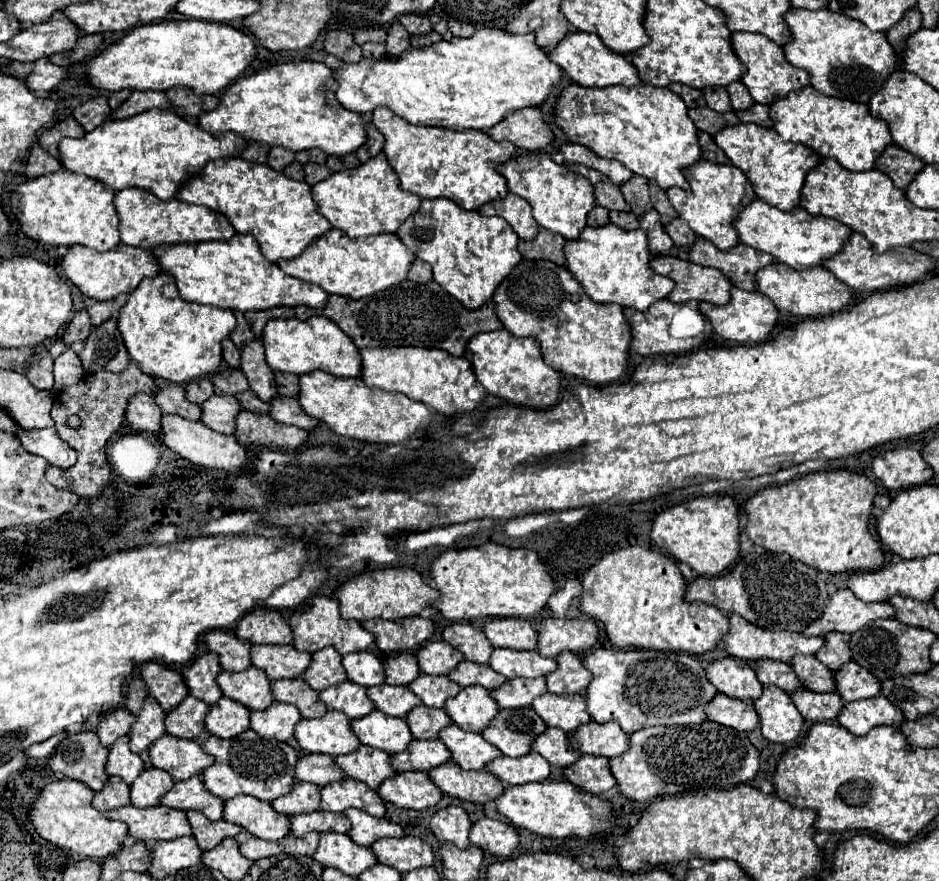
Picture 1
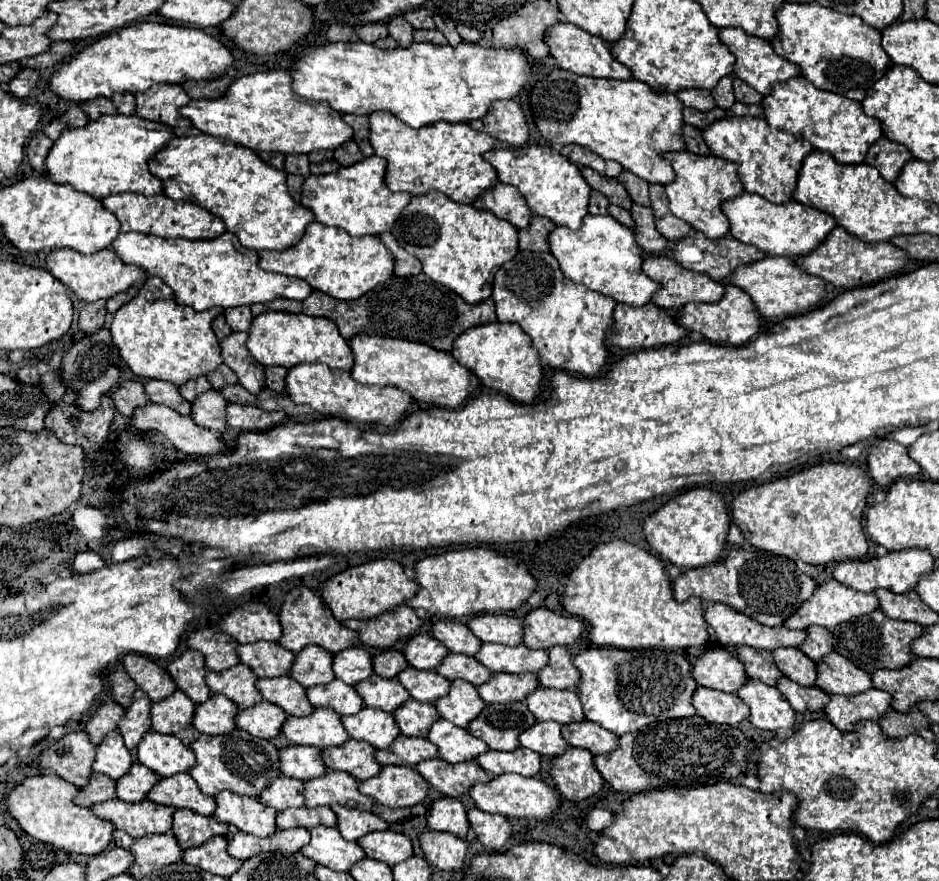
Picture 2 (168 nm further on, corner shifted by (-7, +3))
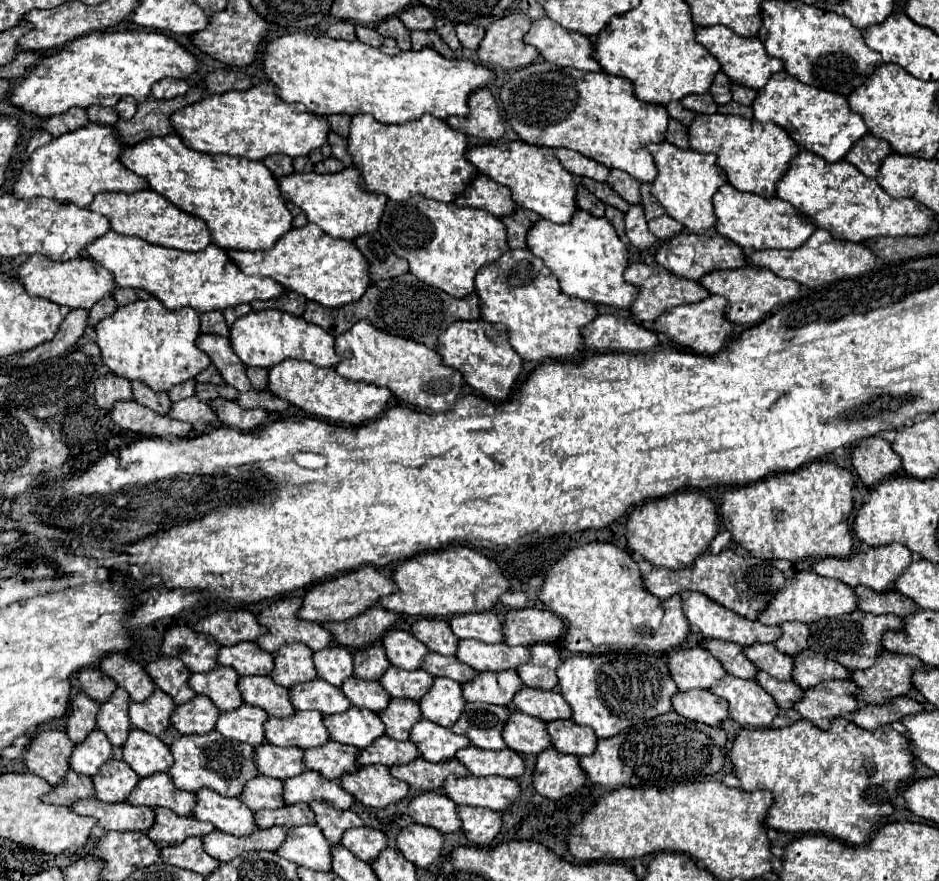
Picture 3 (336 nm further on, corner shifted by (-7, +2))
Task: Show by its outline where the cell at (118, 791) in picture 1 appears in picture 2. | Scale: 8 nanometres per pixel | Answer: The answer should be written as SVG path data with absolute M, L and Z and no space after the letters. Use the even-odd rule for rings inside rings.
M94 774L88 788L82 788L76 796L76 804L80 806L94 806L106 800L114 800L116 798L116 780L112 780L110 776L104 774Z

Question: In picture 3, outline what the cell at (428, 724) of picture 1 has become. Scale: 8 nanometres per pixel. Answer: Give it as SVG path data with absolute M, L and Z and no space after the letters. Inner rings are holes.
M392 699L386 709L378 711L378 715L386 725L386 735L396 741L408 739L410 727L422 719L418 703L412 699Z

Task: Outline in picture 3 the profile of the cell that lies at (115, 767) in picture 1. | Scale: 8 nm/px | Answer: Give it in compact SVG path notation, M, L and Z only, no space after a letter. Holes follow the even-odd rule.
M94 729L92 733L88 733L88 737L82 743L74 747L72 757L68 759L68 765L76 773L92 775L110 757L112 757L112 745L108 745L108 739L104 737L104 733Z

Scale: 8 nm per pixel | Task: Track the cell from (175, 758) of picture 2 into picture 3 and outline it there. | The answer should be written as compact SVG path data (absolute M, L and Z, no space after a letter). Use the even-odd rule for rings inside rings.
M132 729L122 745L124 761L138 777L146 777L158 771L168 771L172 765L172 753L156 735L148 735L142 729Z

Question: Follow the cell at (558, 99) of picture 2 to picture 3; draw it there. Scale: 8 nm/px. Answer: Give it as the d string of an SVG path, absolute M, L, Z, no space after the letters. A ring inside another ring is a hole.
M538 59L510 73L508 81L504 81L500 87L498 101L504 119L528 145L546 145L554 149L566 147L582 153L588 159L594 159L600 165L606 165L608 169L622 169L642 183L652 183L656 179L656 165L650 159L650 155L646 155L646 145L664 141L668 113L662 105L638 101L634 97L632 83L622 77L612 77L602 71L600 73L580 71L580 77L572 77L572 71Z

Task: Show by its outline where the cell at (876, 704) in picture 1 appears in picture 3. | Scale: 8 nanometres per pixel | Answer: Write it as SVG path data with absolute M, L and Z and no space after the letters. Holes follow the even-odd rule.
M822 681L816 687L804 689L804 695L792 709L820 729L828 729L832 717L852 717L860 707L856 699L858 687L850 681Z

